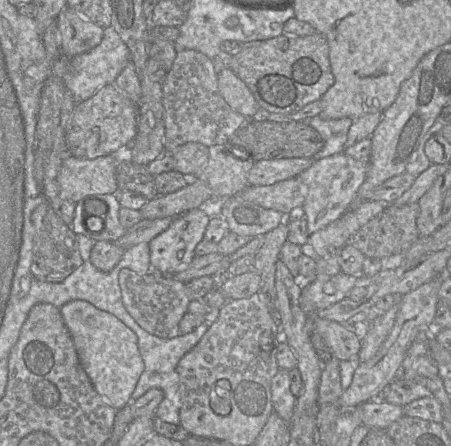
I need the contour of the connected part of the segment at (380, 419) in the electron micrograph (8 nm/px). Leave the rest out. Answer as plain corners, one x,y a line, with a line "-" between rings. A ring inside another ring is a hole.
382,399
365,402
358,406
358,410
362,420
361,425
370,429
386,430
404,415
402,406
388,403

